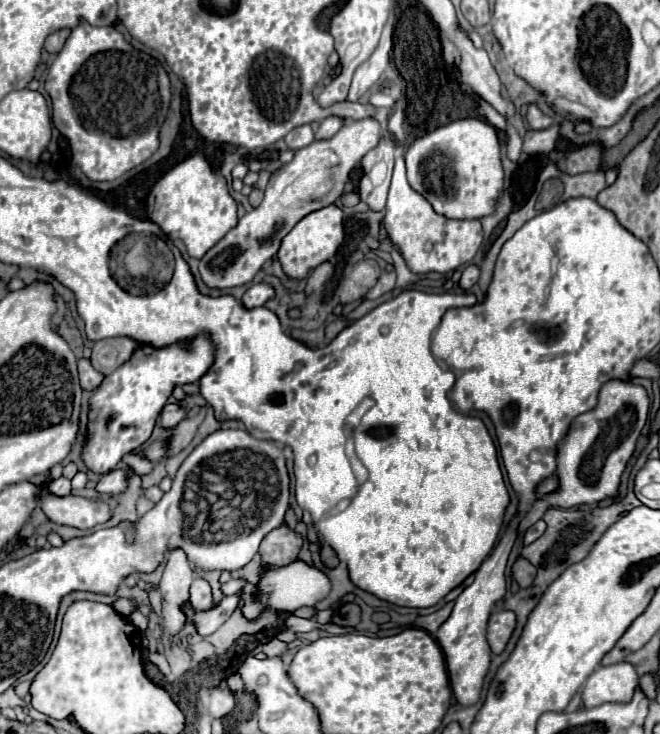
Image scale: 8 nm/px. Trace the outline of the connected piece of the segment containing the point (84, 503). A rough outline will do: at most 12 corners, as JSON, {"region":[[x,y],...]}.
{"region":[[73,494],[41,498],[41,510],[51,522],[91,528],[107,522],[105,502]]}

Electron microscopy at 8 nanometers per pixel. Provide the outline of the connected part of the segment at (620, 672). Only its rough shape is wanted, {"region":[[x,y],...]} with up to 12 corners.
{"region":[[629,662],[601,666],[581,692],[585,708],[631,702],[639,676]]}

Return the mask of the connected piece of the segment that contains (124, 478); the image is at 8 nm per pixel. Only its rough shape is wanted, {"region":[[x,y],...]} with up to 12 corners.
{"region":[[129,470],[105,474],[97,492],[121,494],[129,486]]}

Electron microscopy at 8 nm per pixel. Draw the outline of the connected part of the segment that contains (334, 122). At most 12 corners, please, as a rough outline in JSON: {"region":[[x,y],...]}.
{"region":[[325,118],[315,132],[315,140],[331,138],[341,126],[343,118]]}

